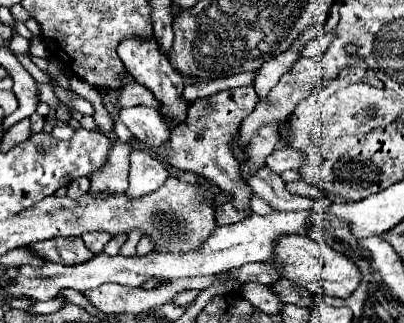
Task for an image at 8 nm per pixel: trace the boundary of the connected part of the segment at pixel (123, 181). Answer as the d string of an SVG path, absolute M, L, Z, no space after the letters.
M111 93L111 95L103 97L105 109L111 113L111 117L115 121L117 141L111 147L111 155L109 155L107 163L91 175L89 191L93 195L97 195L100 192L125 192L129 185L129 155L133 151L131 141L135 141L135 135L127 127L123 127L123 123L119 121L119 117L115 117L115 113L119 111L115 107L115 101L117 101L117 93Z

